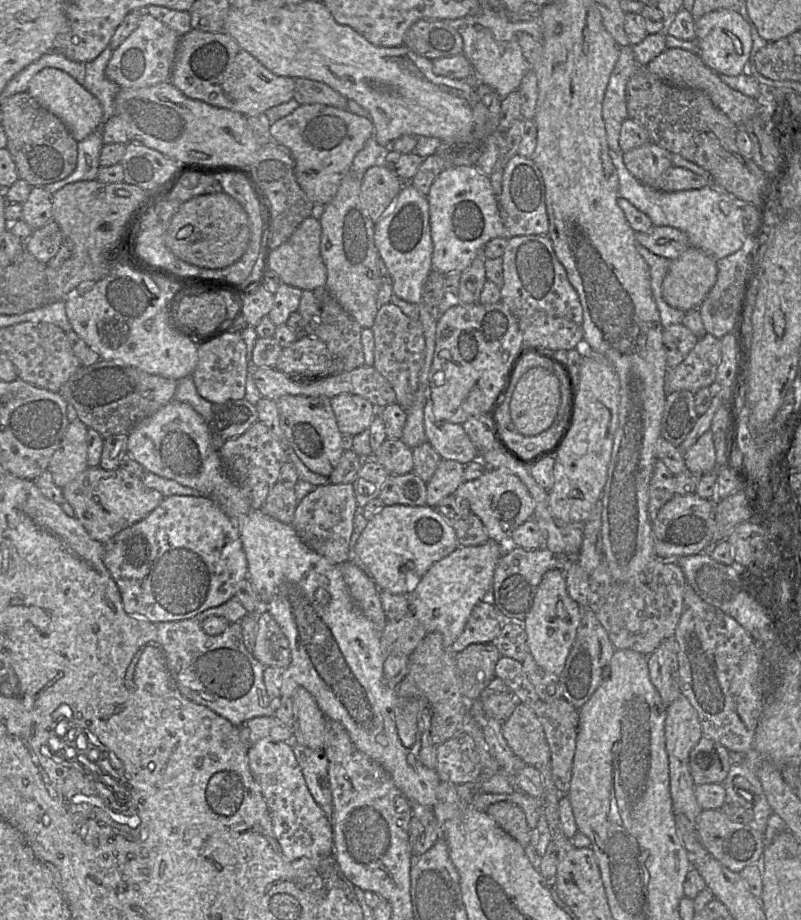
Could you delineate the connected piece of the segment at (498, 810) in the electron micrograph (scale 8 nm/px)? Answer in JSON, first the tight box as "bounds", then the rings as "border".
{"bounds":[485,801,532,848],"border":[[[501,801],[491,804],[485,813],[523,848],[531,843],[532,829],[528,826],[525,813],[519,806]]]}

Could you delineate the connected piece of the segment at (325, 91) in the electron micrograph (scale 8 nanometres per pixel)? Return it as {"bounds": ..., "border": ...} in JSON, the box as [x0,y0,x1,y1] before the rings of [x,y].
{"bounds":[293,78,348,109],"border":[[[294,78],[293,99],[300,105],[323,104],[339,109],[347,109],[348,99],[323,82],[306,78]]]}

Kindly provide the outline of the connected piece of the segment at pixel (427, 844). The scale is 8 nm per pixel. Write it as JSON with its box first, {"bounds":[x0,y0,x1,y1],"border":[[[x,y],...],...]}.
{"bounds":[409,806,442,857],"border":[[[415,806],[409,825],[409,844],[413,857],[428,851],[442,838],[442,827],[429,807]]]}

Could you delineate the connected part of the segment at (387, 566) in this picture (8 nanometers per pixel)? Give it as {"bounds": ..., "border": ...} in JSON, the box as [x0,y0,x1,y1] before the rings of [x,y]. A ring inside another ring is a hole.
{"bounds":[355,505,458,595],"border":[[[387,505],[368,520],[355,546],[356,563],[381,590],[406,595],[437,561],[458,547],[456,532],[435,507]]]}

